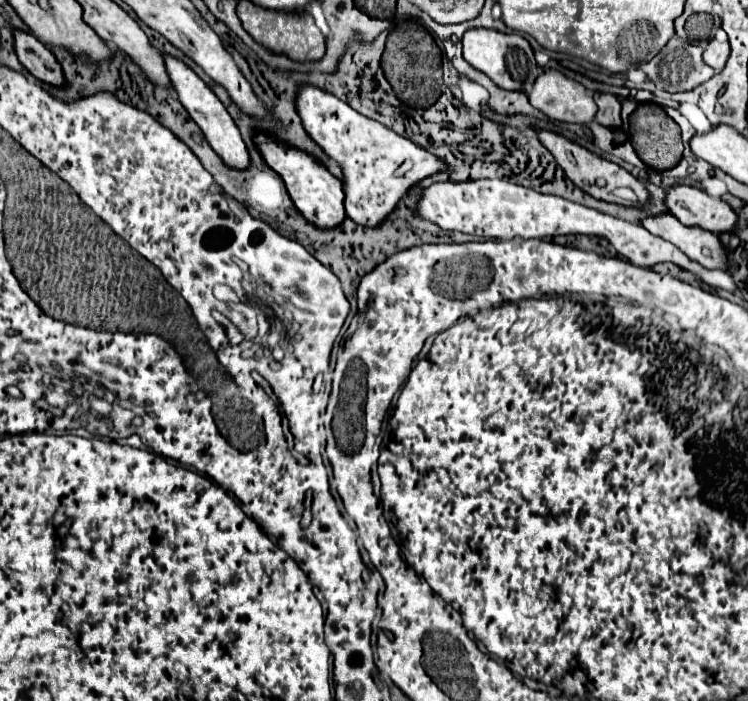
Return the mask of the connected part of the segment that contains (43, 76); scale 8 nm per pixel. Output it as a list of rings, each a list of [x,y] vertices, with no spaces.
[[[15,31],[15,51],[21,65],[39,81],[55,87],[65,87],[63,69],[57,63],[55,55],[33,35]]]

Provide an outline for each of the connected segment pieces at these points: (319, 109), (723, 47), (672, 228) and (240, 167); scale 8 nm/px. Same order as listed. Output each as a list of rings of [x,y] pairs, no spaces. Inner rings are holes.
[[[303,85],[301,93],[297,97],[297,111],[303,119],[303,125],[307,129],[307,133],[311,135],[313,141],[317,141],[317,145],[323,147],[323,151],[341,165],[343,169],[343,183],[347,185],[345,189],[345,209],[347,209],[347,217],[357,221],[357,225],[363,227],[377,227],[381,225],[381,221],[385,221],[389,217],[389,213],[397,207],[397,203],[407,195],[407,191],[411,187],[415,187],[419,181],[423,181],[425,177],[431,177],[435,173],[447,171],[447,163],[443,159],[439,159],[437,155],[429,153],[427,149],[415,145],[411,139],[395,133],[393,129],[381,125],[379,121],[373,121],[357,111],[353,111],[347,103],[343,103],[341,99],[337,99],[335,95],[321,91],[313,85]],[[403,167],[403,175],[399,175],[397,171]]]
[[[709,39],[707,47],[703,49],[703,61],[713,67],[715,71],[721,71],[727,63],[729,57],[729,43],[727,41],[717,41],[717,39]]]
[[[671,213],[647,217],[641,221],[641,225],[665,241],[673,243],[677,249],[681,249],[691,261],[697,261],[705,269],[729,269],[729,257],[725,247],[721,245],[721,239],[715,233],[687,227]]]
[[[165,55],[165,63],[169,69],[169,77],[173,81],[173,89],[179,97],[179,101],[183,103],[183,107],[189,111],[191,119],[201,127],[207,143],[213,147],[213,151],[217,151],[217,155],[225,161],[225,165],[229,165],[231,169],[237,171],[245,171],[251,165],[251,157],[247,151],[247,145],[241,139],[241,133],[235,125],[235,121],[231,119],[231,115],[227,113],[227,109],[223,107],[223,103],[215,97],[215,93],[195,75],[195,71],[191,71],[183,61]]]

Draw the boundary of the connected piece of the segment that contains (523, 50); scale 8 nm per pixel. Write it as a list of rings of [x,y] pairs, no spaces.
[[[469,29],[463,35],[463,57],[477,71],[485,73],[497,87],[507,91],[525,91],[525,81],[539,75],[533,49],[521,35],[507,35],[493,29]]]

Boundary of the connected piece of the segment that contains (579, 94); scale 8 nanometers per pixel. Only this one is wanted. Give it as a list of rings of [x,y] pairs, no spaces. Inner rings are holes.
[[[551,69],[541,71],[537,77],[529,103],[549,119],[577,125],[591,123],[597,113],[593,91]]]

